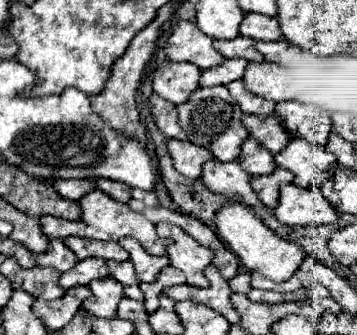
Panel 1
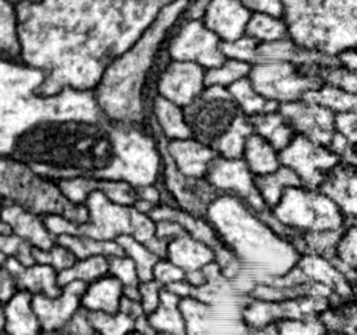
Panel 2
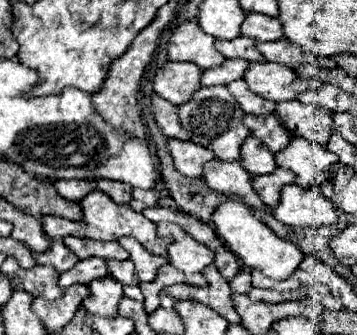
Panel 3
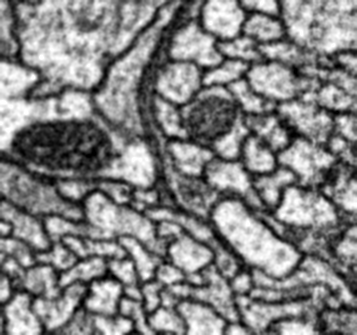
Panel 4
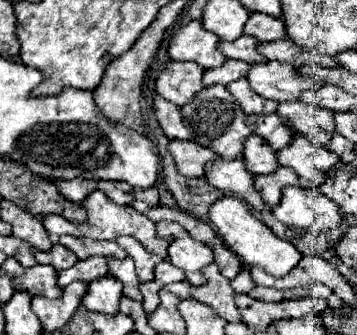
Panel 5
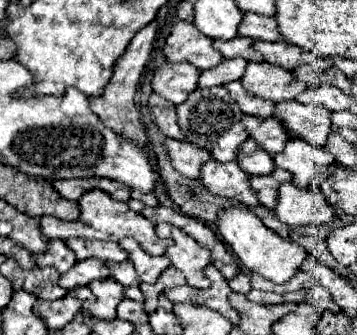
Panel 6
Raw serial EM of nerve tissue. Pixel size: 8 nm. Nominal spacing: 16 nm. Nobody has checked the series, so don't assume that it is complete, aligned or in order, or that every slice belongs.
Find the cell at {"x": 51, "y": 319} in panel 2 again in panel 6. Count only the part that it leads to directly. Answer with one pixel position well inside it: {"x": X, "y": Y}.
{"x": 57, "y": 315}

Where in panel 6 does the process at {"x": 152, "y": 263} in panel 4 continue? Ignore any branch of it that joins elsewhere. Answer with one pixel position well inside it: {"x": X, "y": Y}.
{"x": 150, "y": 268}

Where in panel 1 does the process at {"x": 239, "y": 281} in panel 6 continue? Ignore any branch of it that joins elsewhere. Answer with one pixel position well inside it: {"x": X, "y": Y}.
{"x": 240, "y": 284}

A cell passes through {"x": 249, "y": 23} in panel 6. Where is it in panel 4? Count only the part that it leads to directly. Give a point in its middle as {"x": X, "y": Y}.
{"x": 262, "y": 28}

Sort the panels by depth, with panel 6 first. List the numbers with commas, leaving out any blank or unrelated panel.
6, 1, 3, 4, 5, 2

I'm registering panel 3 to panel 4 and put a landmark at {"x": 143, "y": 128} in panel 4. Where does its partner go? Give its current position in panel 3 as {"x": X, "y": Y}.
{"x": 143, "y": 128}

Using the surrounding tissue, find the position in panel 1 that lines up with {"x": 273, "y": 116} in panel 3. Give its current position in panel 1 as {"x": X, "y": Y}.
{"x": 273, "y": 116}

